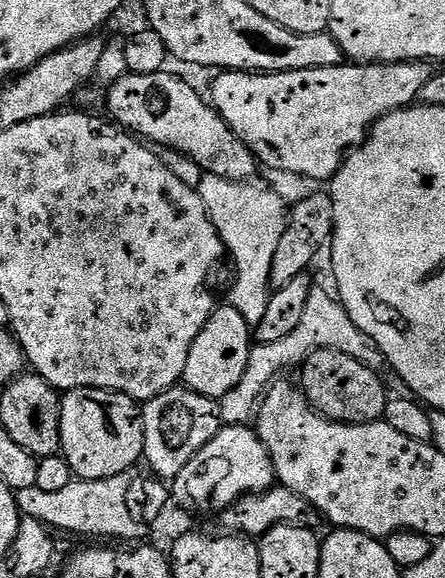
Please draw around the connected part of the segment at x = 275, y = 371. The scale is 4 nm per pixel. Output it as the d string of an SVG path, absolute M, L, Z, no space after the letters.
M313 288L304 305L299 324L283 340L275 343L258 342L249 351L247 369L243 376L225 396L219 399L221 421L226 426L244 426L254 417L266 390L282 377L284 370L300 367L309 355L317 350L338 350L378 372L386 369L385 357L377 351L373 341L351 320L347 308L340 298L325 290Z

